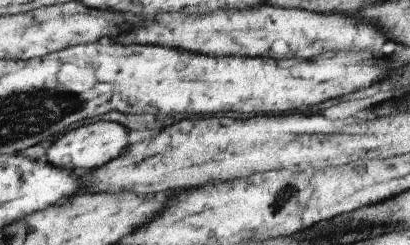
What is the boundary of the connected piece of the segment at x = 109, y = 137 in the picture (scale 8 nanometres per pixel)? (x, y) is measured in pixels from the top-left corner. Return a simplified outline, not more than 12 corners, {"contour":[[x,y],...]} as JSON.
{"contour":[[119,123],[63,133],[48,163],[87,173],[127,149]]}

